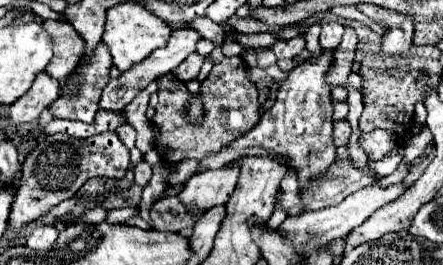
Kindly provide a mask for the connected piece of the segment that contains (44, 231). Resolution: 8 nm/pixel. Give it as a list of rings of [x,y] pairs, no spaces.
[[[42,225],[38,229],[32,231],[32,235],[28,237],[28,247],[30,249],[48,249],[52,247],[52,243],[58,239],[58,231],[54,225]]]

